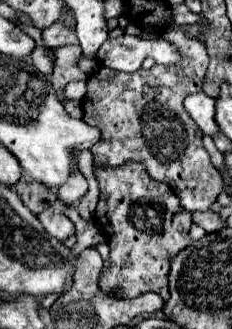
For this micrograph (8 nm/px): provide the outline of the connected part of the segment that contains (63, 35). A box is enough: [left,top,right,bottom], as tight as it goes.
[42,24,78,48]

